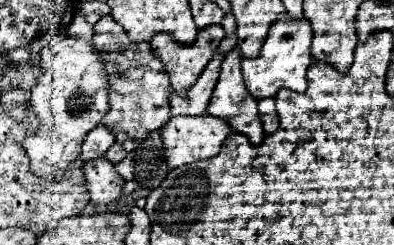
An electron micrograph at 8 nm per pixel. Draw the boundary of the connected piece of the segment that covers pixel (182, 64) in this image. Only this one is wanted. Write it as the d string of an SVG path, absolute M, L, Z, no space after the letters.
M212 25L198 31L198 37L190 47L182 47L182 43L174 43L170 35L154 35L152 51L162 59L166 65L166 71L170 75L170 83L174 91L186 91L198 75L204 71L206 63L216 53L222 33L218 33L220 27Z

